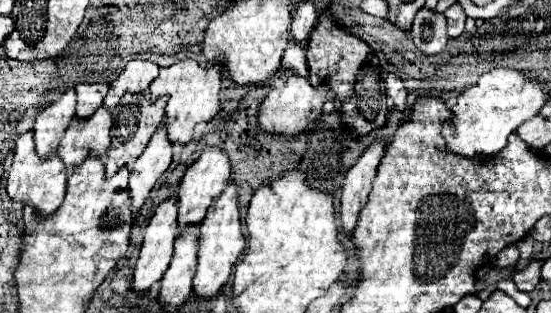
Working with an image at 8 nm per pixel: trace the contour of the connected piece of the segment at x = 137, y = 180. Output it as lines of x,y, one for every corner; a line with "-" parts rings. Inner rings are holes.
160,127
130,171
128,191
132,197
134,215
138,215
140,207
150,197
150,191
154,189
156,181
166,173
170,161
172,161
172,143
164,139
164,127

